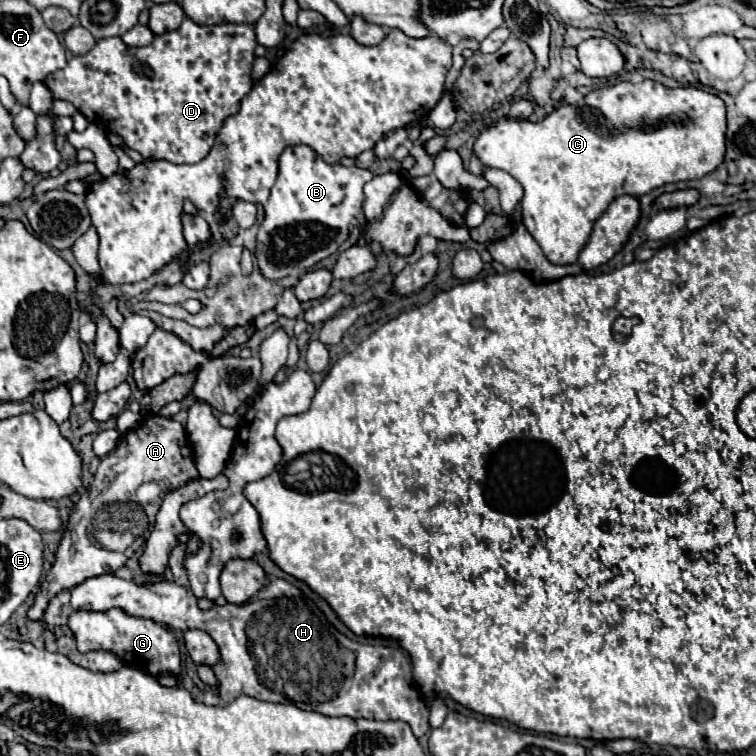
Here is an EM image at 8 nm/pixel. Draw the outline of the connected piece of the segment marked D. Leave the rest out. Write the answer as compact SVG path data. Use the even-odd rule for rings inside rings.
M185 17L179 29L157 35L147 47L129 49L119 37L101 39L89 53L71 57L65 69L51 73L45 85L55 99L73 103L91 123L115 131L143 157L197 163L209 155L223 121L239 111L239 101L251 91L255 47L251 25L201 27Z

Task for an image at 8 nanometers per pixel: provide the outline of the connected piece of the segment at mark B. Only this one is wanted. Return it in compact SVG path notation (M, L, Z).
M295 145L287 147L279 157L279 173L277 181L271 189L269 201L265 203L265 217L259 225L257 233L257 247L255 257L259 271L265 279L277 281L287 275L299 273L303 269L315 267L319 261L331 257L341 243L349 237L349 231L359 223L359 217L363 213L363 185L371 181L373 175L367 169L359 167L343 167L343 165L327 165L311 147L307 145Z

